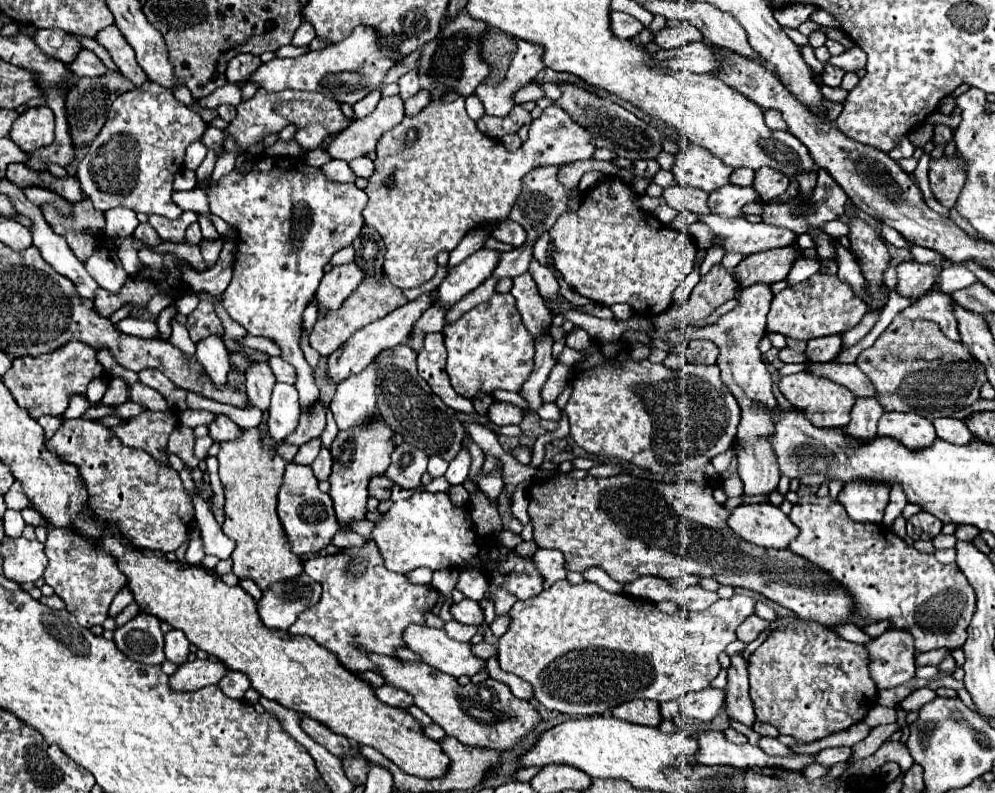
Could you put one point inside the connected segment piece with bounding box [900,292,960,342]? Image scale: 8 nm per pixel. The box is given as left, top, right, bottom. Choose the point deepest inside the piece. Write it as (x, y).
(935, 306)

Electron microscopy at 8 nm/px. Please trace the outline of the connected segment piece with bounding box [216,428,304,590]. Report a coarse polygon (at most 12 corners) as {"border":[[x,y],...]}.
{"border":[[258,428],[220,442],[222,530],[260,590],[304,570],[276,514],[288,462]]}

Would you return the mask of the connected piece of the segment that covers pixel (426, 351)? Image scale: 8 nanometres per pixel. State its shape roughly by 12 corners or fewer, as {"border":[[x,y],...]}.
{"border":[[440,332],[424,338],[418,370],[430,388],[454,410],[474,414],[468,398],[450,386],[444,372],[446,348]]}

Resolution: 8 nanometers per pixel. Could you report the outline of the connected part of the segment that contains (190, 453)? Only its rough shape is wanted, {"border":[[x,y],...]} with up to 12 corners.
{"border":[[176,426],[168,450],[182,458],[180,478],[194,496],[190,472],[200,464],[194,456],[194,430]]}

